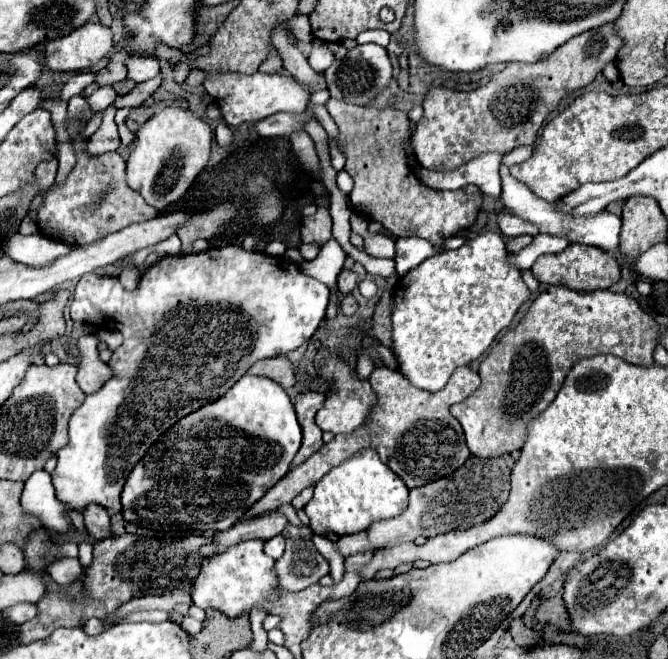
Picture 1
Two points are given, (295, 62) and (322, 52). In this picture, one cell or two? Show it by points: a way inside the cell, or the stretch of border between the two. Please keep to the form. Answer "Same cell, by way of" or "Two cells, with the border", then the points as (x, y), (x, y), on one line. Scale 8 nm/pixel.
Two cells, with the border (307, 58), (309, 60), (310, 66), (321, 75)

